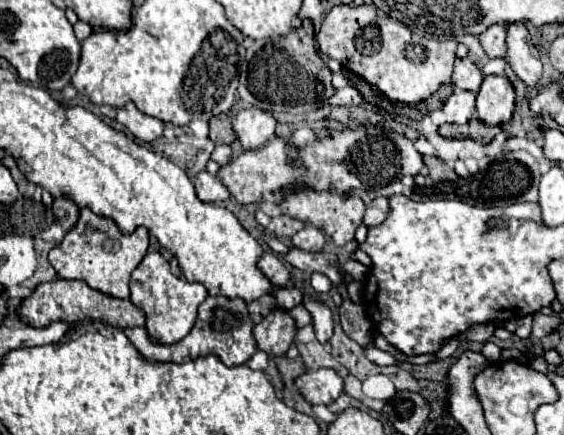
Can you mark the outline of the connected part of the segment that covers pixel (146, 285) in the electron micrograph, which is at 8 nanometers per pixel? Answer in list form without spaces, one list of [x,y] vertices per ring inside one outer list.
[[[160,252],[146,254],[130,276],[130,302],[144,312],[144,328],[148,338],[158,344],[174,344],[182,340],[192,330],[196,322],[196,310],[206,296],[208,292],[202,284],[188,284],[184,278],[174,276]]]

